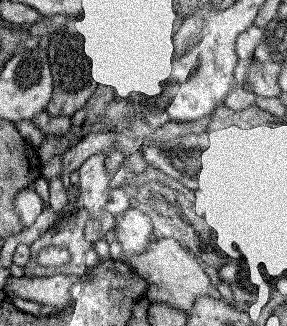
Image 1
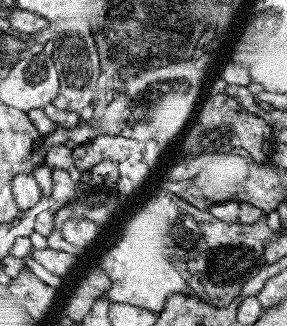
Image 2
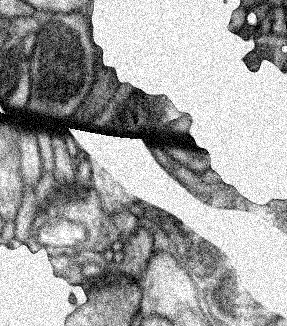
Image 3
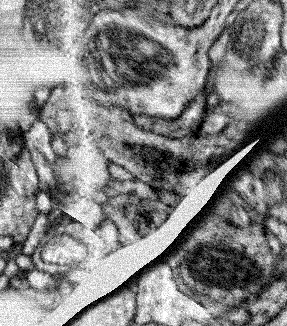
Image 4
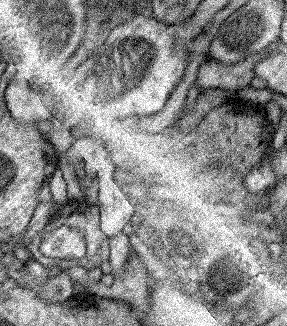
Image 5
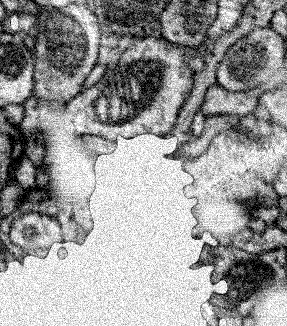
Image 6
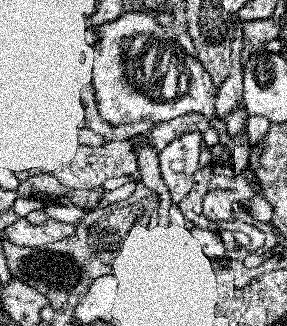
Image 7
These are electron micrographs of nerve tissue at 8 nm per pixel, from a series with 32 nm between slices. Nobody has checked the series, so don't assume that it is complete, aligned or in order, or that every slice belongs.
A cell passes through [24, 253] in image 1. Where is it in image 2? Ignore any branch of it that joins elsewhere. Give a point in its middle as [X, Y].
[45, 220]

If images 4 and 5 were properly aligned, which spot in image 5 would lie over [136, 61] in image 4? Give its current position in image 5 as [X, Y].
[135, 66]

